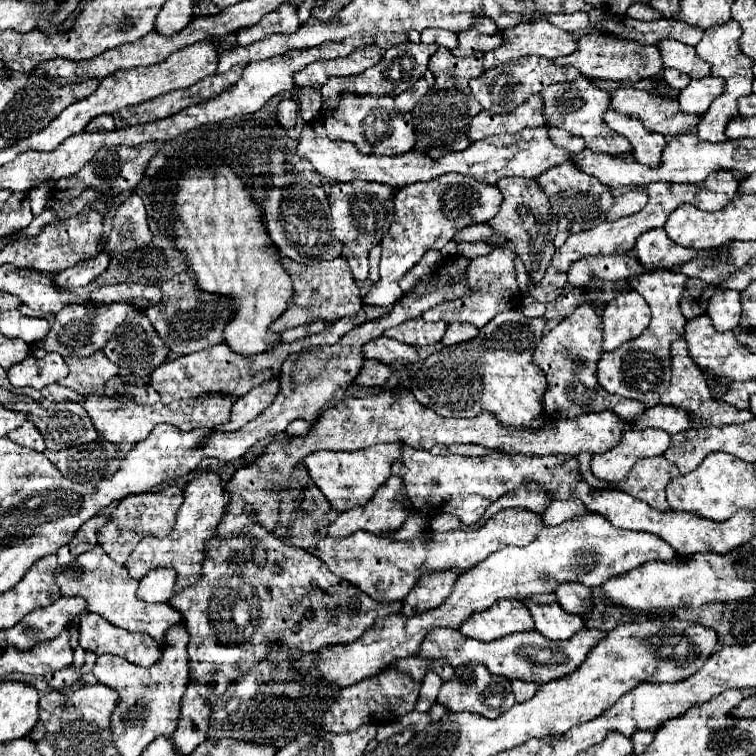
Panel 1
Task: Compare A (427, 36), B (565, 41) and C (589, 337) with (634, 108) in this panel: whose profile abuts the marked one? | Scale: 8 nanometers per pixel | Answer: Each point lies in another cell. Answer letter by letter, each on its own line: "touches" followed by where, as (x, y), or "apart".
A: apart
B: apart
C: apart

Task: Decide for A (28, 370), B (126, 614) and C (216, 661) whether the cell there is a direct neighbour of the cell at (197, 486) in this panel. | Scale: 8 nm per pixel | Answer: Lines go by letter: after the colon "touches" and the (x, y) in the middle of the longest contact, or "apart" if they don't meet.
A: apart
B: touches (129, 574)
C: touches (202, 563)

